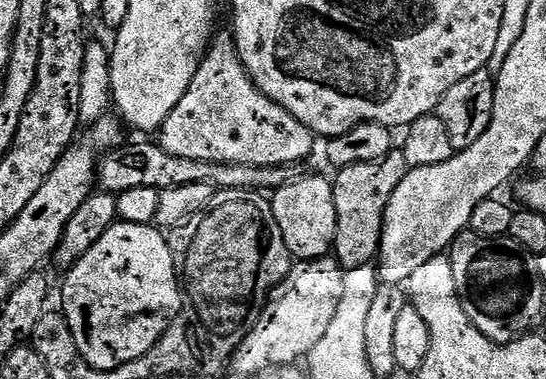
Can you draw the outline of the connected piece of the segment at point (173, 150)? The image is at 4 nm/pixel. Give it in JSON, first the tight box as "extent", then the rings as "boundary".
{"extent":[156,31,316,167],"boundary":[[[226,31],[226,33],[221,33],[217,34],[217,43],[211,44],[206,56],[202,58],[200,67],[196,71],[188,91],[184,91],[184,99],[180,99],[180,103],[176,103],[176,107],[172,107],[172,115],[168,115],[168,119],[164,119],[161,130],[156,137],[157,144],[161,145],[164,151],[168,151],[168,155],[180,155],[180,159],[200,159],[204,163],[212,163],[213,165],[251,165],[252,167],[297,166],[297,161],[304,160],[313,151],[314,141],[316,142],[315,134],[311,133],[308,127],[304,127],[304,123],[300,123],[300,119],[296,119],[288,111],[284,111],[284,107],[280,107],[280,103],[268,99],[268,95],[264,95],[256,88],[254,80],[250,78],[248,71],[242,66],[240,55],[233,46],[233,32]]]}

